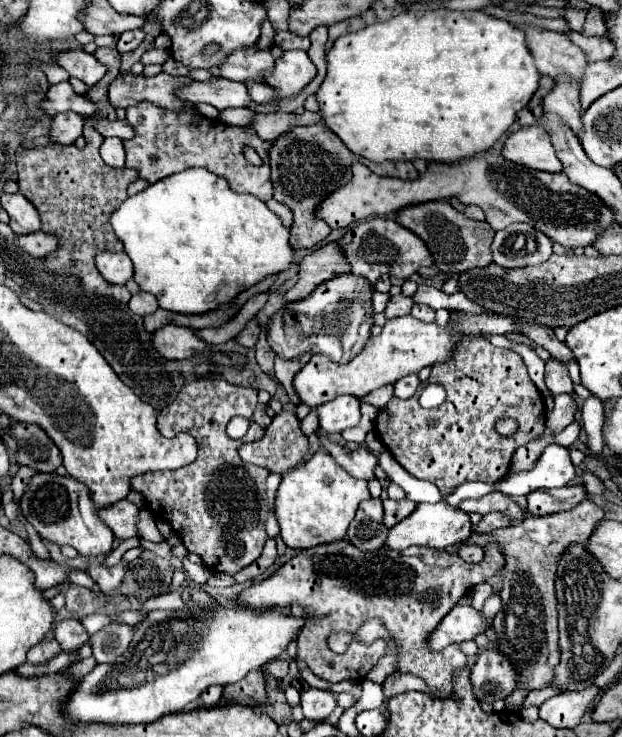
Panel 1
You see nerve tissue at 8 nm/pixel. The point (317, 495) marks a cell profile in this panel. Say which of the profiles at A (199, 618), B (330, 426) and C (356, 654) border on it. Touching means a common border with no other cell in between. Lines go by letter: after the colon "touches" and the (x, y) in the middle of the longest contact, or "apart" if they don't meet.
A: apart
B: apart
C: touches (322, 543)

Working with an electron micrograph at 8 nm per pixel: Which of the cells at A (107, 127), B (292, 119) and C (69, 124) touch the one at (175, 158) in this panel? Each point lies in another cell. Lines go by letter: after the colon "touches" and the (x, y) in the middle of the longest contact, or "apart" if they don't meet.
A: touches (132, 128)
B: touches (259, 135)
C: apart

